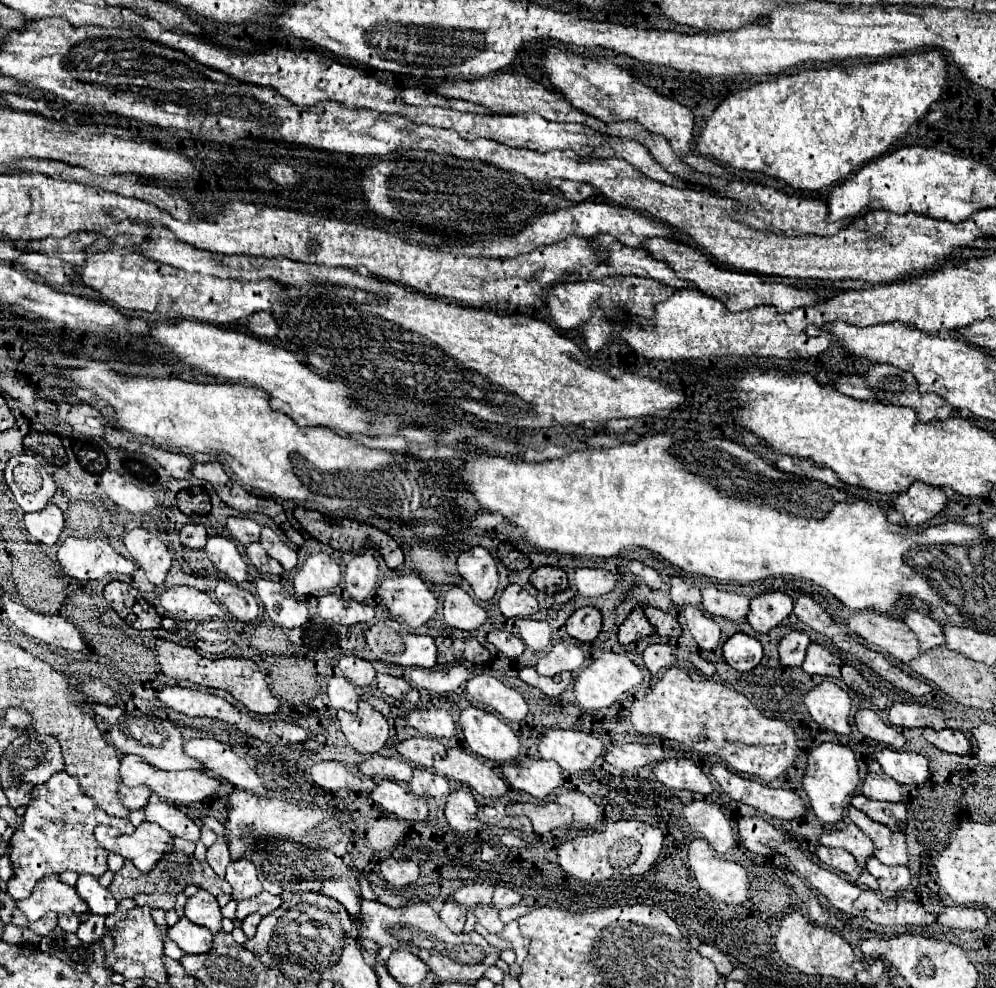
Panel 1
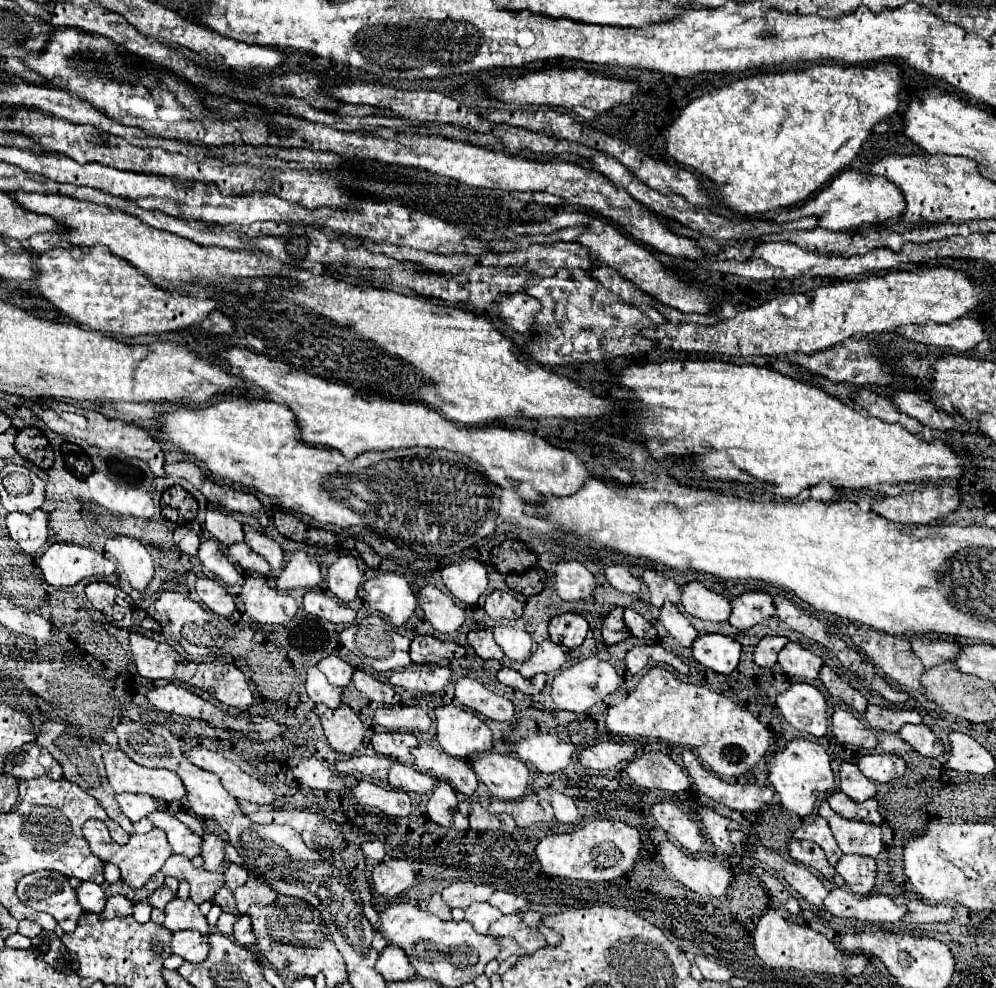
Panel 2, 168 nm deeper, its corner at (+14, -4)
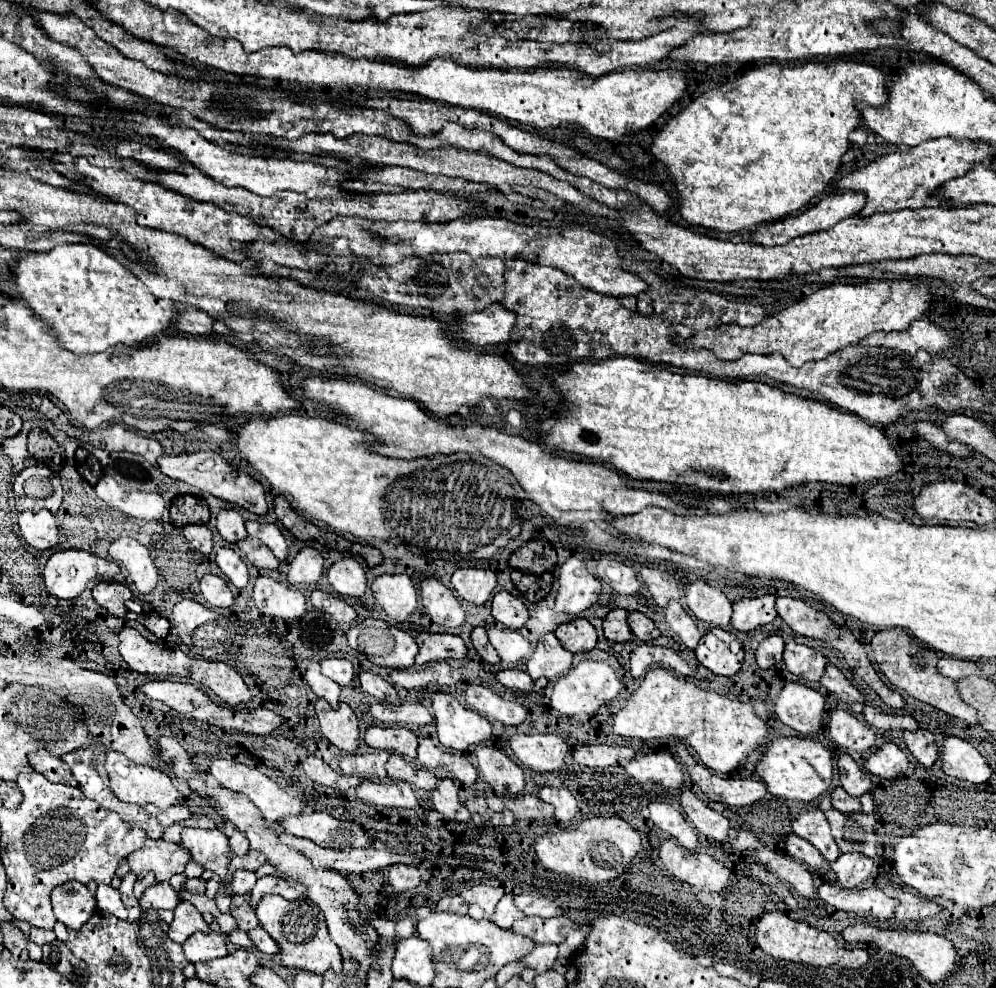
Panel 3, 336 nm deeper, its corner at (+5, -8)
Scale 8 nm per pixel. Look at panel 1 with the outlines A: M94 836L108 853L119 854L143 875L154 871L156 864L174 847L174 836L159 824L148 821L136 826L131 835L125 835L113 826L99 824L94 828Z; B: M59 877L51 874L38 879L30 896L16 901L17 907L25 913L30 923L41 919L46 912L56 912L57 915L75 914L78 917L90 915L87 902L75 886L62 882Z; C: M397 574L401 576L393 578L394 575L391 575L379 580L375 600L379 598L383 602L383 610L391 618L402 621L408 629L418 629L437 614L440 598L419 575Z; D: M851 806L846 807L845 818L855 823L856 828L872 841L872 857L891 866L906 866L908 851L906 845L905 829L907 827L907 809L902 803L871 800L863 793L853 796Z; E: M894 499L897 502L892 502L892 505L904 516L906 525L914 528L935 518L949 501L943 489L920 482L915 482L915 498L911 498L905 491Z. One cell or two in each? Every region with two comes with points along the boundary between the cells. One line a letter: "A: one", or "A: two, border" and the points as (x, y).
A: one
B: one
C: one
D: two, border (851, 805), (874, 821), (878, 821), (895, 831), (903, 833)
E: one

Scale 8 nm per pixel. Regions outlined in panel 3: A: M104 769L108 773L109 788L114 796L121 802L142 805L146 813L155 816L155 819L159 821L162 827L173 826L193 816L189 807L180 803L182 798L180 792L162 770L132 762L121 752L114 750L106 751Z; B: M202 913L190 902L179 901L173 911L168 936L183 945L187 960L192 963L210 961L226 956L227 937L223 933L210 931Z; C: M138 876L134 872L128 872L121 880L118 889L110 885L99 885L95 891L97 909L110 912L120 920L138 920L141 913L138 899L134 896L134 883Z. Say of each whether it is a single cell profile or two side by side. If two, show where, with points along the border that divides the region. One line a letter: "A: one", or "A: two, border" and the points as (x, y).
A: two, border (179, 802), (165, 809), (159, 809), (151, 803), (143, 806)
B: two, border (209, 931), (194, 931), (183, 942), (183, 945)
C: two, border (118, 889), (120, 899), (128, 911), (128, 919)

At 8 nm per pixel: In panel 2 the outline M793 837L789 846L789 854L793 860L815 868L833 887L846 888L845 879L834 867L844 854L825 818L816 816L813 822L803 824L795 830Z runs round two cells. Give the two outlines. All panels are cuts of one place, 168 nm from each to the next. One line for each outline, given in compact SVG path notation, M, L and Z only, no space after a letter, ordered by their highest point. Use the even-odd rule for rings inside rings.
M820 815L816 816L810 824L803 824L802 827L795 830L793 837L796 840L807 840L818 844L825 852L830 866L837 866L837 862L844 856L835 837L833 837L831 827Z
M790 840L789 854L791 858L802 865L815 868L825 876L833 887L846 888L845 879L835 871L834 866L830 866L827 856L822 848L814 842L807 840Z

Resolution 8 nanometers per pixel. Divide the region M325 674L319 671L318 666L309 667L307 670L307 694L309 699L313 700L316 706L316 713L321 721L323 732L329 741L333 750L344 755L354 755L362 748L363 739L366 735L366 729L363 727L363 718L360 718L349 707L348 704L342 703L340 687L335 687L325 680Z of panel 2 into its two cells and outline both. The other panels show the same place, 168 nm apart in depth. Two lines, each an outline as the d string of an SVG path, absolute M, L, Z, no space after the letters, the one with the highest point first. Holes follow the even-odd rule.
M318 666L309 667L307 670L307 694L315 704L325 705L331 710L339 708L342 704L340 687L335 687L325 680L325 674L319 671Z
M342 703L339 708L333 710L318 704L316 713L333 750L347 756L357 754L361 750L366 735L364 721L348 704Z

